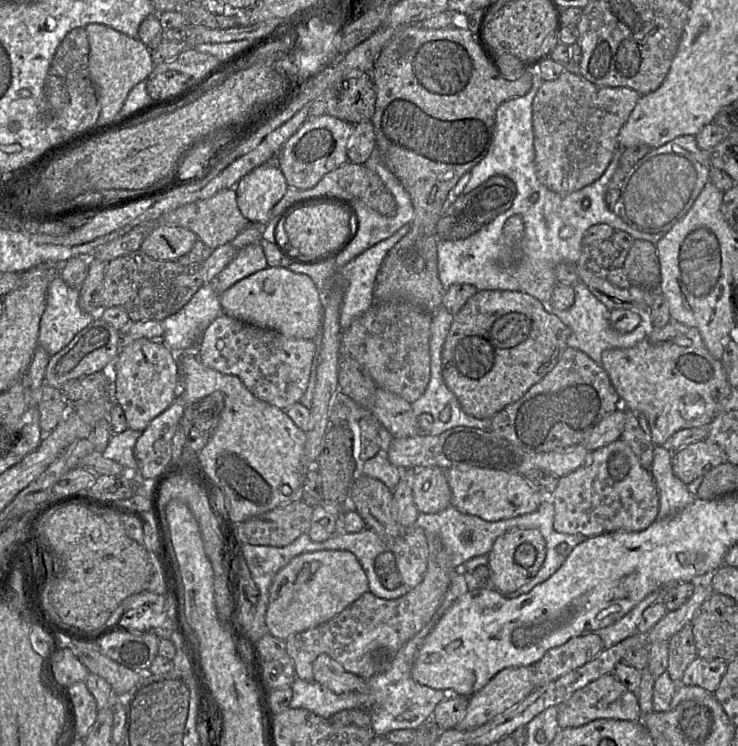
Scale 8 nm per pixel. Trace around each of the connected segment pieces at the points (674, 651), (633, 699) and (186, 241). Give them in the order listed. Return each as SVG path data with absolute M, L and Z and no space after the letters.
M691 625L684 626L668 641L669 661L667 673L681 683L686 668L698 657Z
M613 673L605 674L578 689L557 708L560 729L580 727L601 718L640 721L643 715L637 695L629 691Z
M159 225L143 240L140 250L161 261L176 261L187 254L198 240L191 230L180 226Z

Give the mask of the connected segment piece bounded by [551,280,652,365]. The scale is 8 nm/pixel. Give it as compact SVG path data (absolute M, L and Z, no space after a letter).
M580 280L579 283L573 285L573 288L575 301L571 308L568 310L551 309L551 311L571 329L567 346L584 352L598 365L601 365L601 355L604 350L633 347L650 332L652 327L647 327L644 321L629 333L618 332L610 324L610 309L597 299L587 285Z

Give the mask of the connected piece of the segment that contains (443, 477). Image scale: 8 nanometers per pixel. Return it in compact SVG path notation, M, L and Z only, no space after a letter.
M424 467L410 471L413 500L421 513L437 513L451 505L451 490L446 471Z

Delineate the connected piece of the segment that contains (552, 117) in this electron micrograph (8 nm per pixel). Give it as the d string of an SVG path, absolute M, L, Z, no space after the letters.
M564 71L553 81L544 81L532 103L535 171L539 182L549 190L568 195L597 181L618 148L618 135L636 106L640 94L628 87L599 87L580 74Z

